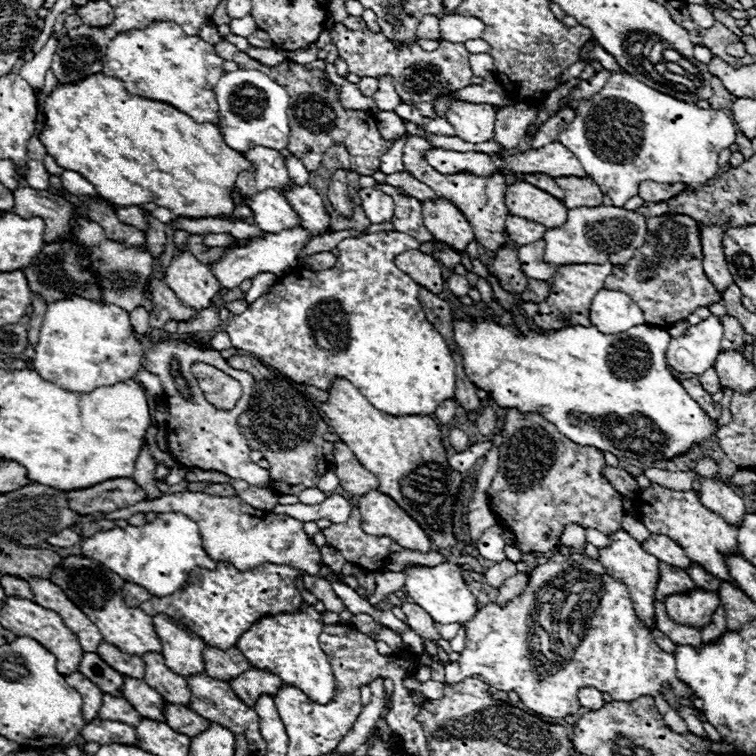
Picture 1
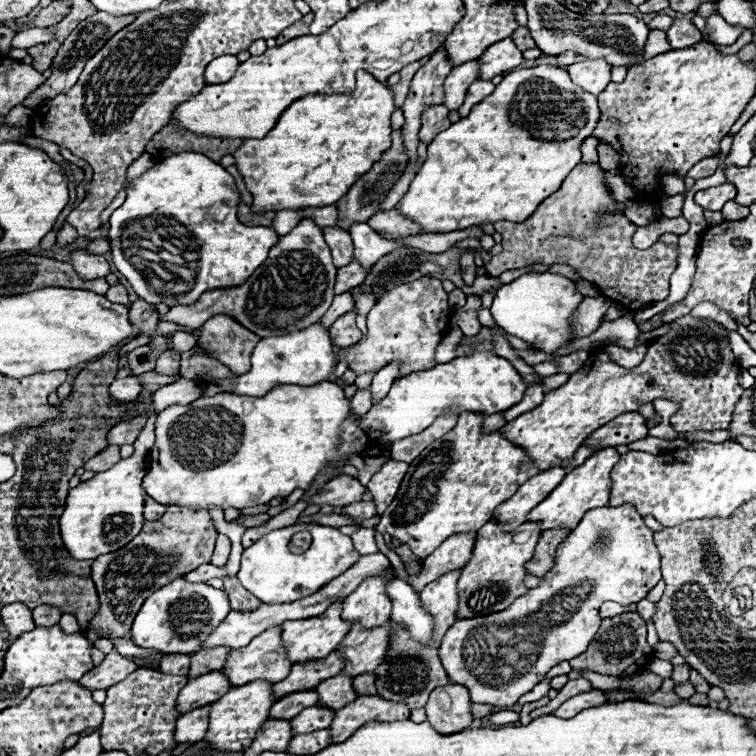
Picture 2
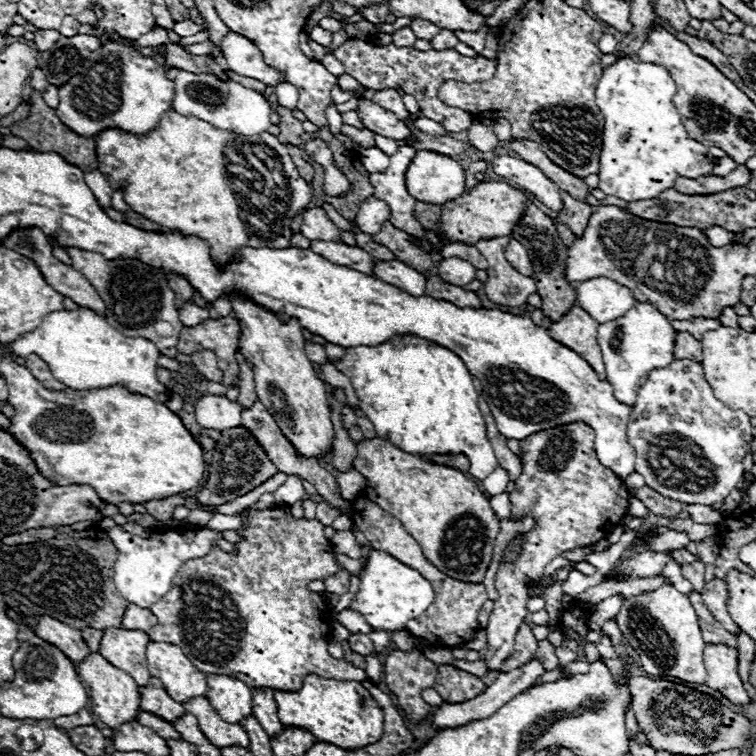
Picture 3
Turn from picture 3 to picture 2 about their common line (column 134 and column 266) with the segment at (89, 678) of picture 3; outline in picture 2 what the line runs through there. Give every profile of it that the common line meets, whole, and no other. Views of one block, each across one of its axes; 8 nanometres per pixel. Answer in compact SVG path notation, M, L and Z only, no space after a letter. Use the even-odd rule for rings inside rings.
M256 680L244 686L236 686L228 690L220 700L212 704L210 710L210 726L206 732L206 740L212 750L218 752L242 752L252 744L252 738L260 730L260 726L268 720L268 712L274 704L272 684L264 680Z

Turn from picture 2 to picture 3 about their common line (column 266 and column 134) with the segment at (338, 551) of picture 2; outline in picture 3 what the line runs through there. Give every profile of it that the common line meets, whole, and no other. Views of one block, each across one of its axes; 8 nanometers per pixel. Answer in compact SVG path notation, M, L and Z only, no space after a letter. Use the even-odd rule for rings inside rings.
M114 526L108 530L108 536L118 546L118 560L114 564L114 582L116 590L122 598L142 608L150 608L158 602L172 586L172 578L180 570L186 560L202 558L214 548L214 540L222 538L222 532L208 530L208 528L160 528L152 530L148 538L140 538L136 534L124 532L122 526Z

